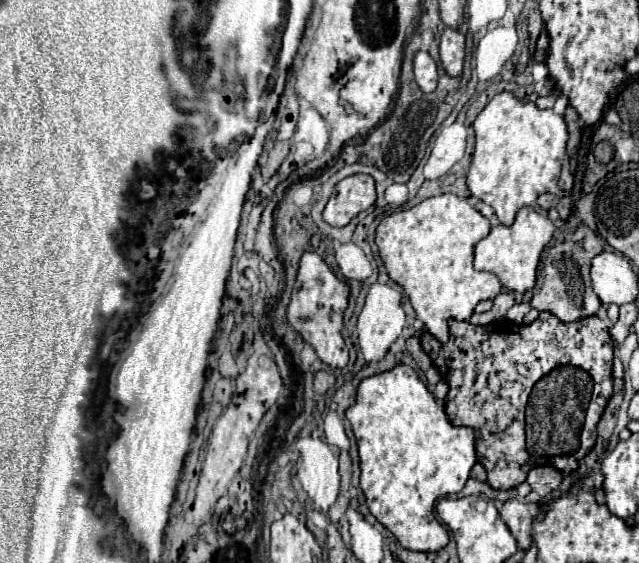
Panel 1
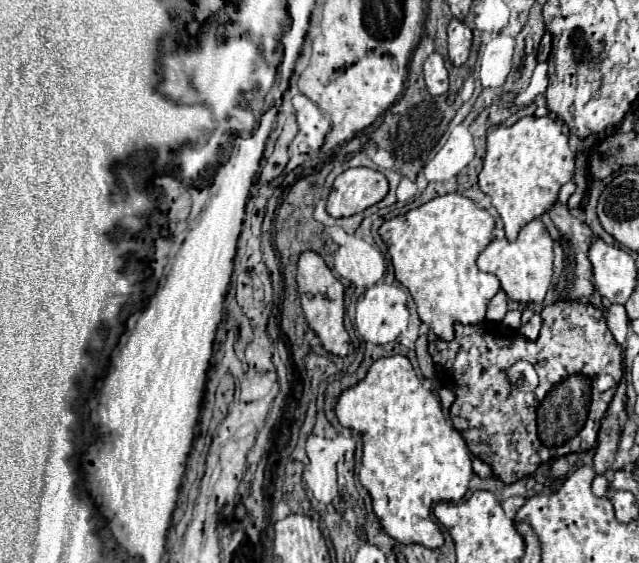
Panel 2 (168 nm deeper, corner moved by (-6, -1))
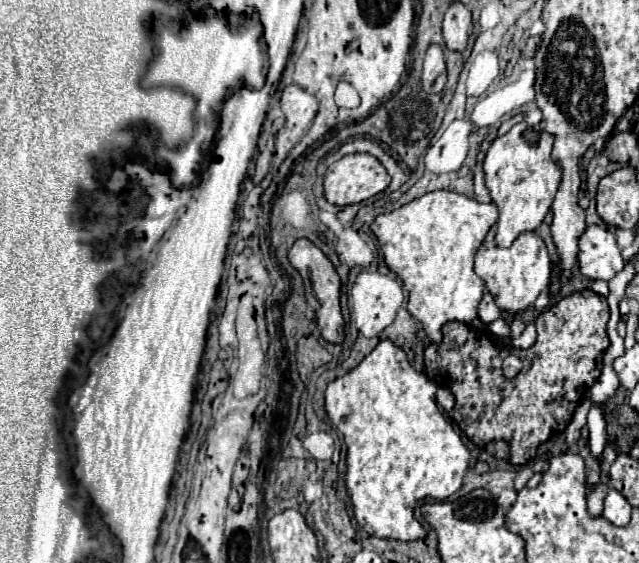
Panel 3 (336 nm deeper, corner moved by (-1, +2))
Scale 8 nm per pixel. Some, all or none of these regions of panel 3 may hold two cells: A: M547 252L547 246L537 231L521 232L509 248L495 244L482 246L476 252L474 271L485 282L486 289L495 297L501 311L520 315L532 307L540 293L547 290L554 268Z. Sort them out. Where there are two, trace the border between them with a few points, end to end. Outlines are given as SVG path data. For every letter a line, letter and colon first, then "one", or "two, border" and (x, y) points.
A: one

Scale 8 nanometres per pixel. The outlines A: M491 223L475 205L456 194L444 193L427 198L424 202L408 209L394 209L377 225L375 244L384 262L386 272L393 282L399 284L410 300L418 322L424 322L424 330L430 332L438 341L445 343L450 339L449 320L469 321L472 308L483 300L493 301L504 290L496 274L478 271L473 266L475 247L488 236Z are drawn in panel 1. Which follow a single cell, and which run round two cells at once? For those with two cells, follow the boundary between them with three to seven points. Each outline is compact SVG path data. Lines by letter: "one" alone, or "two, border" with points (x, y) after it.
A: one

